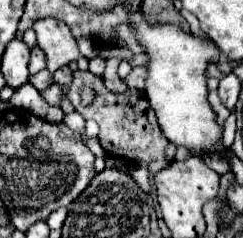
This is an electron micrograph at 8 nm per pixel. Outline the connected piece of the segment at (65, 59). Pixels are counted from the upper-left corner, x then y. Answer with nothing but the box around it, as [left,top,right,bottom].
[33,17,81,73]

